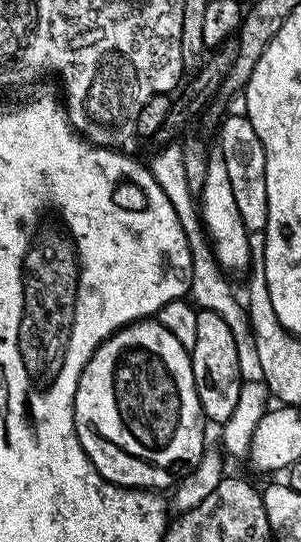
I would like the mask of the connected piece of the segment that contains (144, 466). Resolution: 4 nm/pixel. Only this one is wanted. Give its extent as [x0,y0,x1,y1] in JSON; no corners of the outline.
[74,319,206,491]

